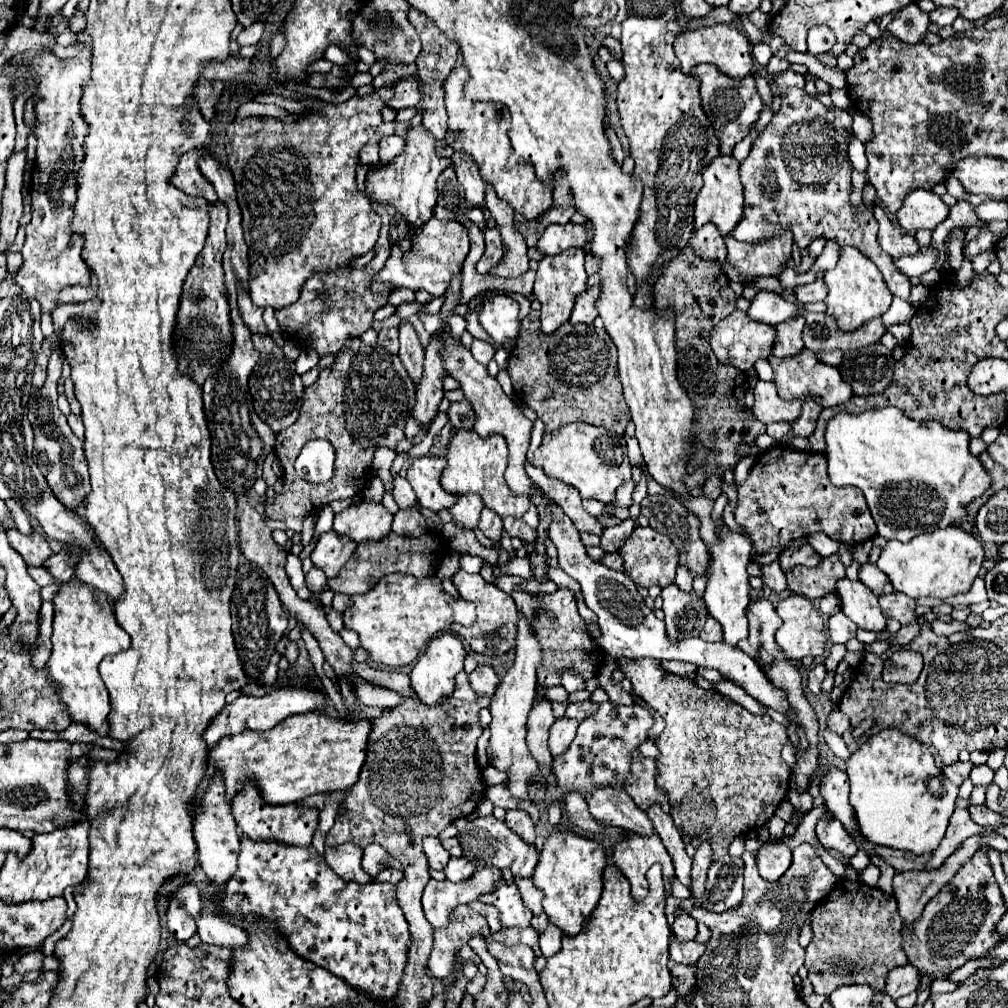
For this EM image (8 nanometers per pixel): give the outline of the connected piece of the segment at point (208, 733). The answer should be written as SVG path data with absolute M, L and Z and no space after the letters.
M285 686L285 688L275 688L271 694L267 696L239 696L235 702L227 704L213 720L211 724L205 728L203 732L203 740L207 742L207 746L215 746L223 736L233 736L237 732L243 730L269 730L273 726L277 726L277 722L285 720L291 714L301 714L301 712L309 712L315 708L325 706L325 698L321 692L315 692L311 688L299 688L299 686Z

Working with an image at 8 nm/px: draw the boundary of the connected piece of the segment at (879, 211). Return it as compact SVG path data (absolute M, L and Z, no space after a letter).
M875 206L875 218L879 222L879 244L881 248L893 256L895 260L901 258L901 256L907 256L907 254L915 254L919 250L919 244L915 240L913 234L897 228L889 216L885 214L883 208Z

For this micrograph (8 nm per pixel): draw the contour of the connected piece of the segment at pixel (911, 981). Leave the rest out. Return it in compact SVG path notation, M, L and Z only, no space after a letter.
M905 964L905 966L899 966L895 970L889 972L887 976L887 986L885 986L885 992L897 1000L905 994L911 994L917 986L919 986L919 972L917 968L913 968L911 964Z

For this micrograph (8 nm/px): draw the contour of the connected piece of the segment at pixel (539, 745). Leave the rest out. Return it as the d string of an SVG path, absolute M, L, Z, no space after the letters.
M549 700L533 704L533 708L529 712L529 720L527 720L527 746L533 754L533 758L539 762L541 776L545 776L545 778L551 774L551 762L553 762L553 756L547 748L549 728L553 722L555 722L555 718L553 718Z

